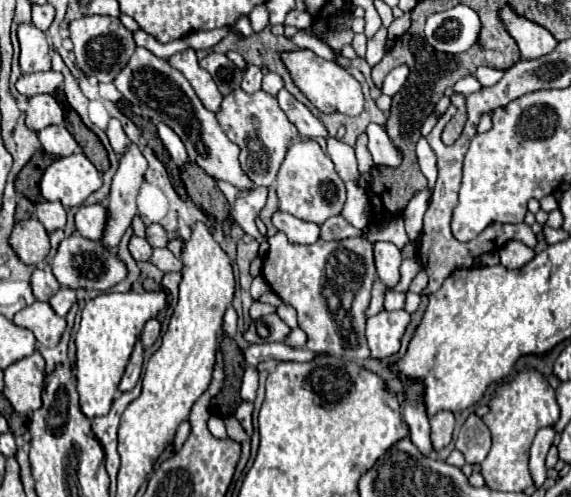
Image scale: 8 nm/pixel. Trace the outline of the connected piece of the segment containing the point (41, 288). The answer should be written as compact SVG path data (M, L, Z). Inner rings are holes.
M40 267L32 273L30 279L32 285L32 293L38 301L50 301L50 297L60 289L60 283L56 281L54 273L50 271L50 267Z

